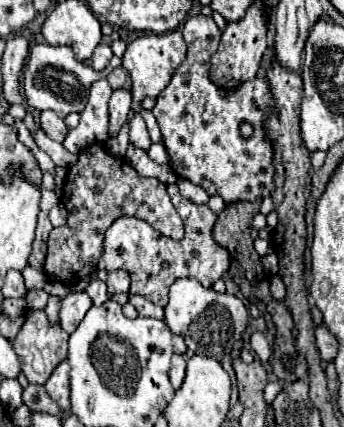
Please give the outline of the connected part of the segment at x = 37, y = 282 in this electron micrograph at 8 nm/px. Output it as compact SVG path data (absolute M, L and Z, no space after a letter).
M26 266L26 268L22 270L22 276L24 276L26 292L40 290L40 288L44 288L44 284L46 284L46 276L44 276L44 272L40 272L40 270L32 268L32 266Z

